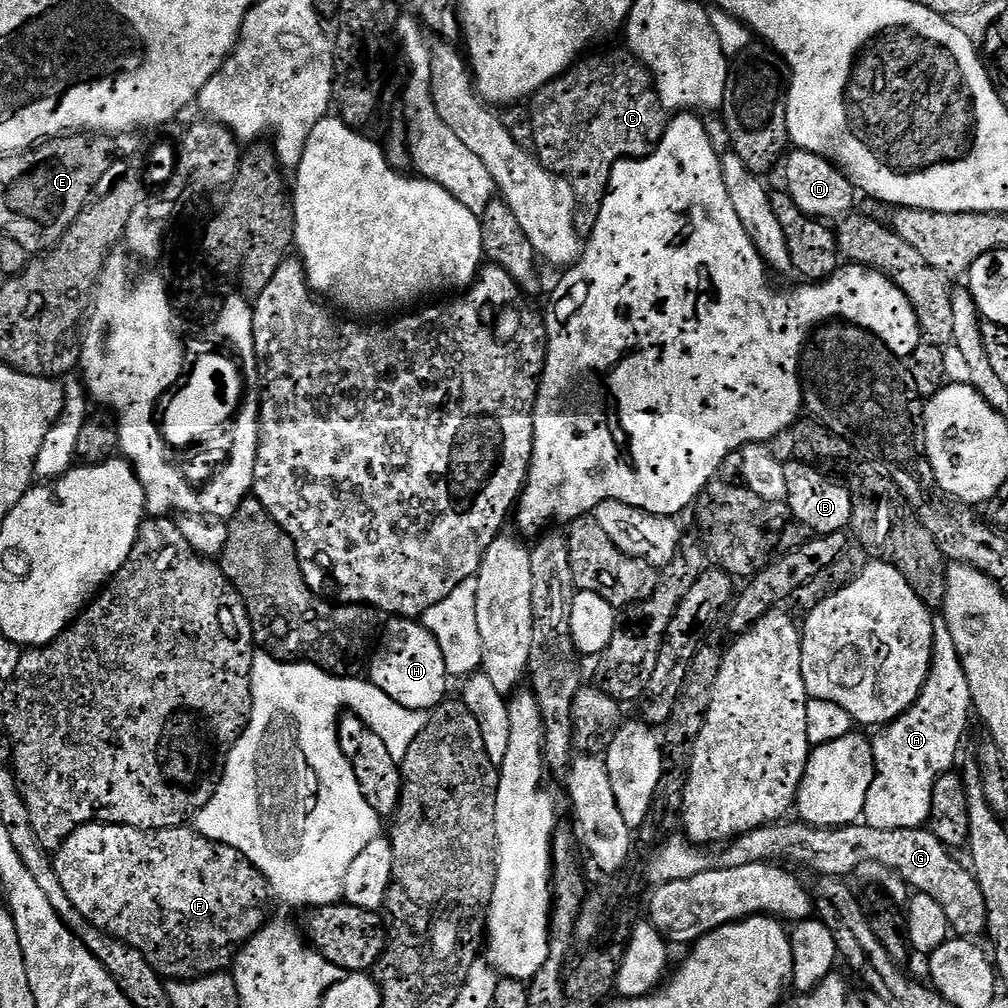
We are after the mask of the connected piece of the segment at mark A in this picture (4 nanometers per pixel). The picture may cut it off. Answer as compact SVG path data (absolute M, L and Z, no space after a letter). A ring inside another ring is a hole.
M936 618L932 621L932 664L928 668L928 677L922 686L922 690L918 694L918 698L910 705L905 712L899 716L897 720L893 720L891 724L883 729L884 732L880 737L872 740L872 753L874 754L874 762L876 763L876 777L870 786L870 794L866 794L866 806L862 817L863 823L874 827L876 830L910 830L911 828L922 828L928 824L928 815L930 814L930 802L934 794L934 786L936 779L943 772L953 771L956 755L960 752L960 743L964 740L964 731L968 728L968 715L973 715L972 699L970 698L970 682L966 682L966 670L962 670L962 662L958 654L958 646L954 646L954 637L950 634L950 626L943 618Z

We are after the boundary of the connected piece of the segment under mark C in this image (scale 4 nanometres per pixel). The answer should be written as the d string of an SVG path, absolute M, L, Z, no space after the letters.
M621 50L621 52L600 52L597 56L590 57L589 60L584 59L577 59L571 68L561 73L560 76L554 77L548 84L543 84L536 91L535 96L531 97L530 109L533 120L533 140L531 147L544 167L570 182L570 186L576 195L576 230L580 233L581 237L587 238L591 236L594 226L598 222L598 214L602 210L602 202L604 201L605 194L608 192L608 183L612 177L614 166L617 162L625 158L639 158L647 156L648 153L654 151L660 139L664 137L666 113L660 101L660 92L656 89L656 77L652 75L652 71L632 52L627 50Z

